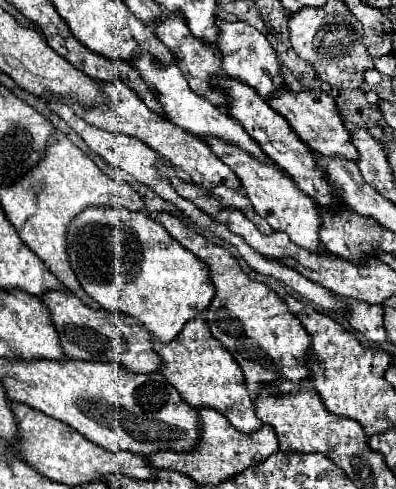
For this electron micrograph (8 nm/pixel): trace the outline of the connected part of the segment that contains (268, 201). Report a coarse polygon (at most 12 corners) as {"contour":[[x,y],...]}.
{"contour":[[222,139],[210,149],[242,181],[254,211],[326,253],[316,203],[286,173]]}

